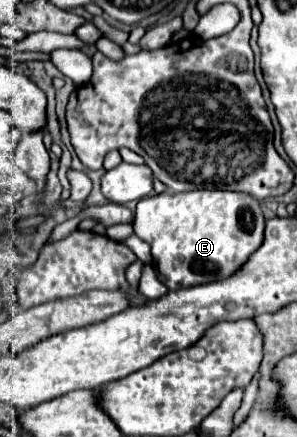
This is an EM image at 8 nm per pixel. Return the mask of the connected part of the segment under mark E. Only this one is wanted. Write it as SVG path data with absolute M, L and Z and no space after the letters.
M236 191L160 193L138 201L134 233L150 243L154 269L168 289L230 277L262 245L264 213L258 199Z

